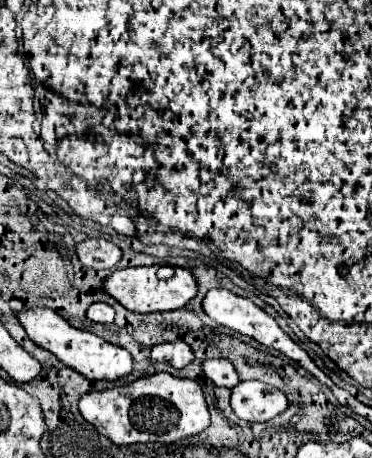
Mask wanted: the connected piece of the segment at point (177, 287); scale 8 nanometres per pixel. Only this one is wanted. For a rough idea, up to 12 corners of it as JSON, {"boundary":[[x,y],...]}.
{"boundary":[[159,266],[115,270],[105,292],[127,310],[149,314],[183,308],[197,296],[197,280]]}

